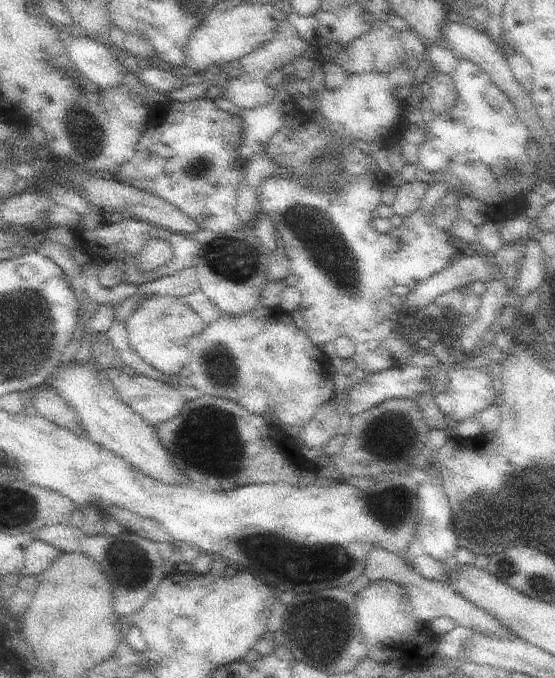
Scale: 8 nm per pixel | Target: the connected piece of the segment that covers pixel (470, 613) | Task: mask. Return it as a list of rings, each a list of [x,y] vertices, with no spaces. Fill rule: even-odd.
[[[372,548],[366,556],[366,572],[365,575],[368,577],[370,582],[376,582],[377,580],[392,580],[396,584],[402,586],[402,590],[406,592],[408,600],[410,600],[410,606],[416,614],[418,620],[422,622],[432,622],[434,618],[440,616],[447,616],[452,618],[457,625],[466,626],[473,628],[477,632],[485,633],[491,637],[498,638],[514,638],[518,640],[520,636],[514,634],[510,628],[506,628],[500,620],[496,620],[492,614],[488,614],[486,610],[482,610],[476,604],[472,604],[470,600],[466,600],[464,596],[460,596],[447,579],[432,580],[424,578],[416,570],[412,570],[410,564],[404,564],[396,554],[382,548]],[[386,560],[386,562],[384,562]]]

